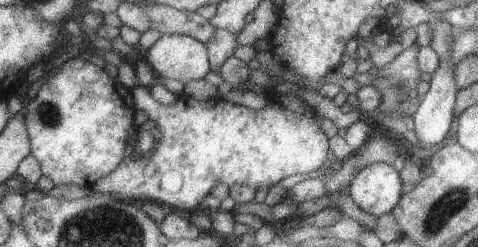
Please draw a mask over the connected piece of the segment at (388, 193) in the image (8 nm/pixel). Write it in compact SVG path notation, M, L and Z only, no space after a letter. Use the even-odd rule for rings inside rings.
M374 162L355 173L347 193L362 211L378 218L392 211L403 193L403 183L390 164Z

